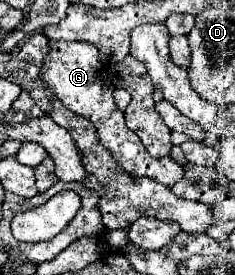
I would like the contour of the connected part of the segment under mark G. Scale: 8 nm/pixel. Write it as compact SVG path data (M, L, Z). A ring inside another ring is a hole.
M50 41L50 51L44 59L44 69L40 71L44 83L52 89L52 93L72 111L86 117L94 123L100 143L110 149L118 165L134 177L150 177L168 187L178 183L184 177L184 167L178 165L172 157L156 159L146 153L140 137L130 131L124 123L124 113L116 107L114 101L114 83L108 77L104 65L98 61L98 49L92 43L84 41Z

